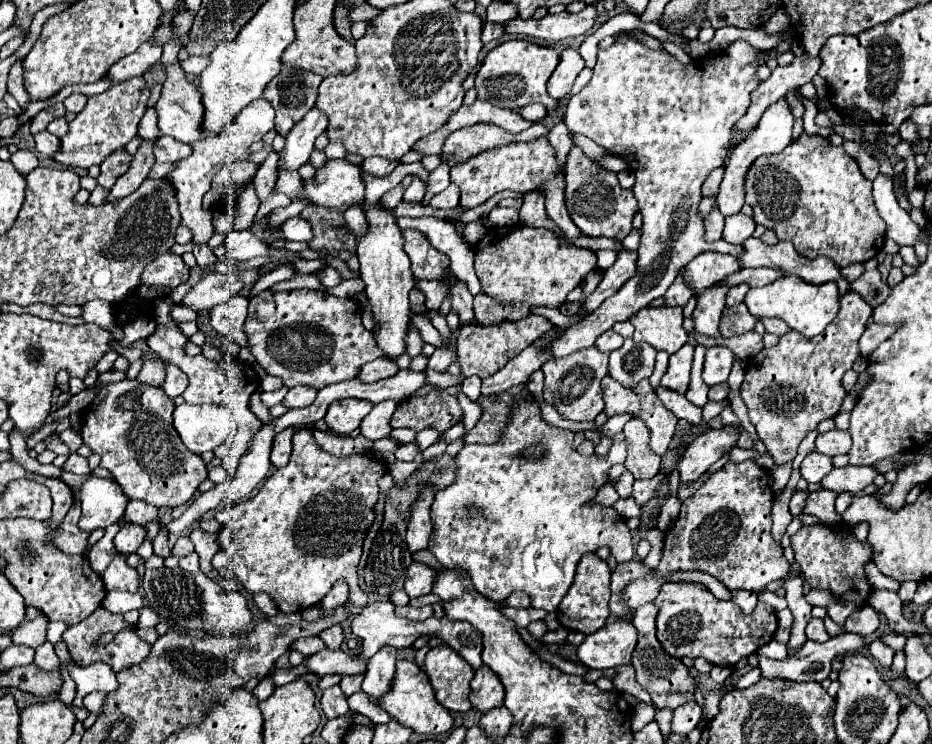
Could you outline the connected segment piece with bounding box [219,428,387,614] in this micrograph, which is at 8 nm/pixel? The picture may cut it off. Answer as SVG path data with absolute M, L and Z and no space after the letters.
M299 428L299 430L295 430L295 434L293 434L293 456L291 456L289 464L283 466L283 468L277 468L277 470L273 472L273 476L269 476L269 478L265 480L265 484L261 486L261 490L259 490L253 498L245 500L245 502L239 502L239 504L235 504L233 508L229 508L231 519L225 528L223 528L221 536L219 536L221 548L225 548L227 554L229 554L229 564L227 564L229 570L237 576L237 580L245 586L247 592L251 592L251 594L253 594L253 592L265 592L265 594L269 594L269 596L273 598L273 602L277 604L279 612L285 612L285 614L297 612L297 610L305 610L305 608L309 608L309 606L319 604L319 602L323 600L323 596L331 590L331 586L333 586L337 580L341 580L341 578L345 578L345 580L351 584L351 594L355 594L355 606L365 606L365 604L367 604L367 596L365 596L365 594L359 590L359 586L357 586L357 564L359 564L359 558L361 558L361 546L363 546L365 534L367 534L367 530L369 530L369 526L371 526L371 522L373 522L373 518L375 518L373 506L377 504L377 496L379 496L377 480L385 474L385 470L387 470L387 466L381 464L381 462L377 462L377 460L371 456L371 452L355 454L355 456L347 456L347 458L331 456L331 454L327 454L327 452L315 442L311 428Z

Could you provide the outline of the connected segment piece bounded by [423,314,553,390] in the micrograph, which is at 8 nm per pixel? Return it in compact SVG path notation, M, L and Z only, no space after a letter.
M525 316L523 320L513 320L513 322L503 322L503 324L493 324L493 326L465 326L461 328L461 334L457 338L457 352L459 352L459 364L461 364L461 376L449 376L447 372L435 372L431 368L425 368L427 384L435 386L437 390L445 390L449 386L455 386L463 382L469 376L491 376L497 370L501 370L507 360L515 358L521 350L525 350L533 340L543 336L553 328L553 322L543 318L543 316Z

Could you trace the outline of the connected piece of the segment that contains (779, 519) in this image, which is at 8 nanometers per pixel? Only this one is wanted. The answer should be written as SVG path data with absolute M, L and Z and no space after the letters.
M793 470L790 480L783 489L780 497L773 502L772 508L772 534L777 544L781 544L781 538L790 524L793 516L789 512L789 502L793 495L794 489L797 486L798 480L801 478L799 470Z

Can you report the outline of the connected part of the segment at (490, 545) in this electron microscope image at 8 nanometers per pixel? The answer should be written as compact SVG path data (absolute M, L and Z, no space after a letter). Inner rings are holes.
M521 402L513 410L515 412L511 412L511 422L505 428L501 442L491 446L467 444L457 454L457 480L439 492L431 506L433 536L429 550L435 554L441 566L465 572L471 578L475 590L489 600L503 602L511 592L523 590L531 598L531 608L555 612L573 584L575 566L583 554L607 546L617 562L627 562L633 558L633 536L625 520L617 516L613 508L587 504L609 482L609 468L625 460L625 442L613 444L609 458L597 458L595 454L585 458L573 450L573 432L543 422L537 402ZM531 444L543 444L547 448L547 454L537 462L525 460L519 454Z

